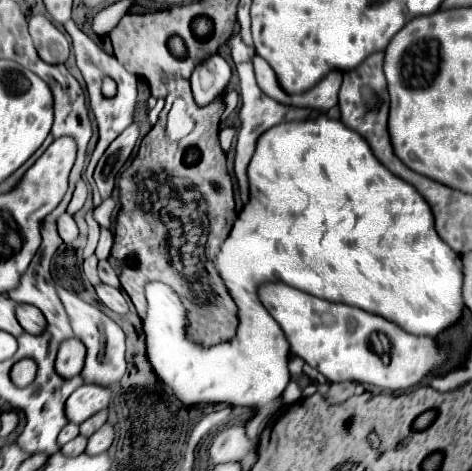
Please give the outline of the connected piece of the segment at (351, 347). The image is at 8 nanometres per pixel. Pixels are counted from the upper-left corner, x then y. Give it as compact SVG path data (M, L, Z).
M281 282L263 284L259 288L259 300L285 332L291 354L303 358L331 384L359 382L389 392L407 390L419 384L447 356L431 338L407 334L395 322L355 306L333 302L333 320L327 320L331 318L329 300L315 298Z

